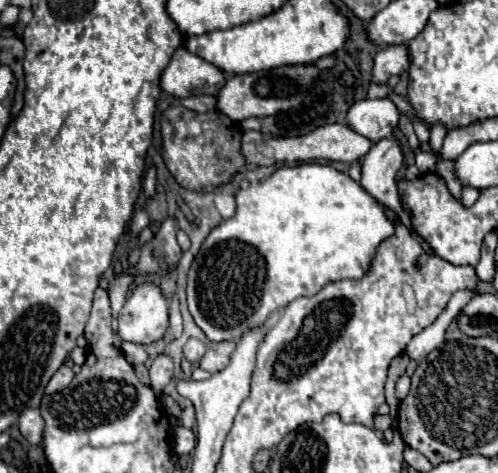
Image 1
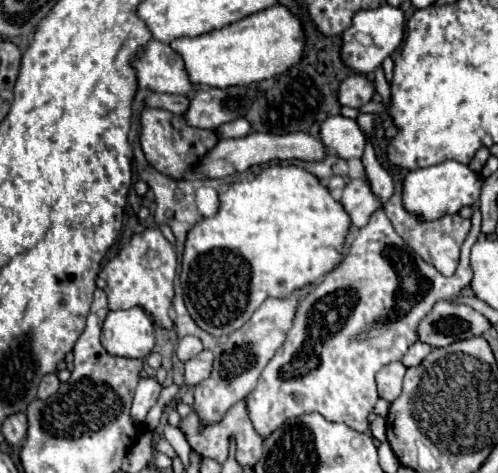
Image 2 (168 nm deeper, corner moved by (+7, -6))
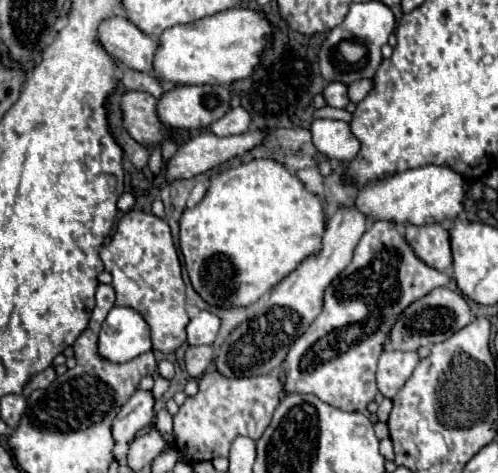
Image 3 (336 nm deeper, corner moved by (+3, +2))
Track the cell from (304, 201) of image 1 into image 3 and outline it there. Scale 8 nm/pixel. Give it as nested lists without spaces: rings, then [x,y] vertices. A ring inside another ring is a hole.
[[[252,160],[238,168],[230,168],[218,174],[210,182],[204,200],[194,208],[186,208],[180,218],[180,250],[186,260],[192,288],[210,306],[222,310],[248,308],[302,262],[320,252],[326,222],[324,200],[310,192],[284,164],[276,160]]]

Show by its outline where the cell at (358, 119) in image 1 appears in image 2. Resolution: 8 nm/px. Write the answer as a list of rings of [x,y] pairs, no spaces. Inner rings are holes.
[[[332,116],[324,120],[324,124],[320,126],[320,142],[326,146],[326,150],[334,152],[344,160],[350,160],[362,156],[366,136],[358,128],[356,120],[344,116]]]

